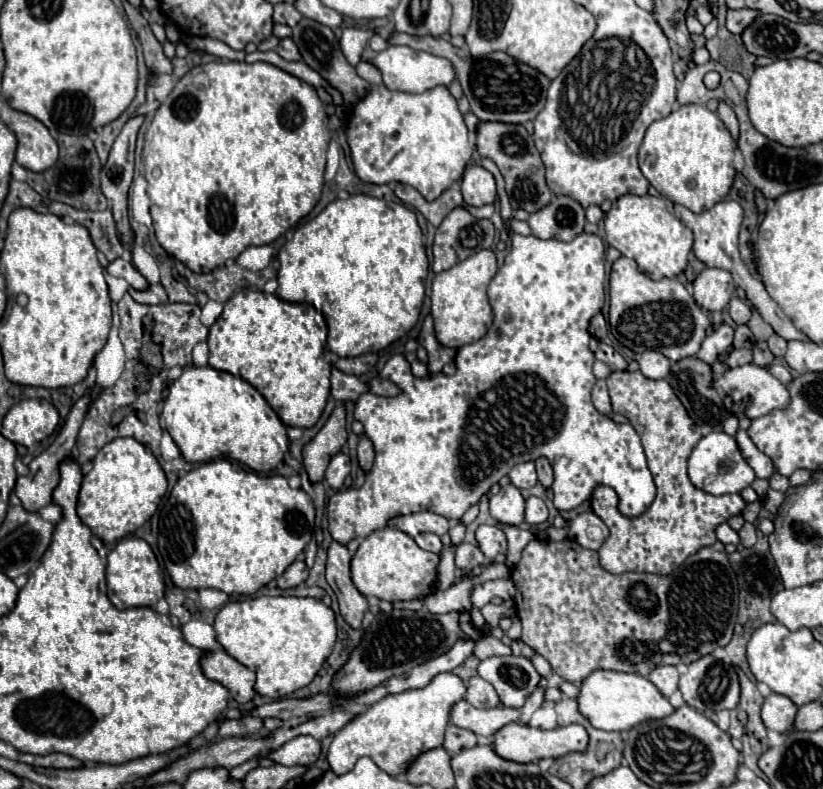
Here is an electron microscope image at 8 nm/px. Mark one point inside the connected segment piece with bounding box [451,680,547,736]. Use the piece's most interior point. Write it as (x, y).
(485, 722)

